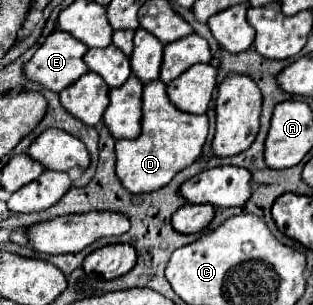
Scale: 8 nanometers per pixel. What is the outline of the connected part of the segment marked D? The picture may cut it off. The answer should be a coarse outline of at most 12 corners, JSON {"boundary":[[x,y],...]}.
{"boundary":[[144,87],[140,137],[116,141],[130,193],[168,185],[202,155],[208,115]]}

